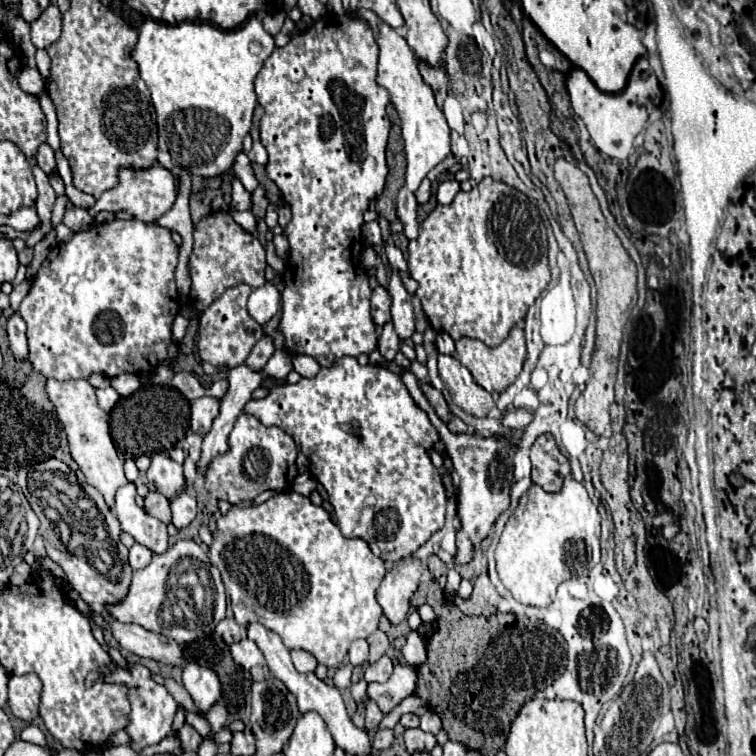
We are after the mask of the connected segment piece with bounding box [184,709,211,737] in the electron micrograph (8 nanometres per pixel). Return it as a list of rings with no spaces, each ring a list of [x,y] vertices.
[[[184,709],[185,721],[192,725],[196,731],[200,734],[201,737],[206,737],[211,732],[210,724],[207,719],[201,717],[200,715],[196,715],[194,713],[190,713]]]

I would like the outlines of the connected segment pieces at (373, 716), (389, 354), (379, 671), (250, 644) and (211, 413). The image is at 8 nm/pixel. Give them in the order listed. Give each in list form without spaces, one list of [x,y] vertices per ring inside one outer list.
[[[368,701],[368,703],[366,703],[366,725],[364,725],[364,729],[366,729],[366,731],[378,729],[382,717],[384,717],[384,715],[382,715],[382,711],[378,709],[378,705],[372,703],[372,701]]]
[[[388,323],[382,327],[382,335],[378,339],[378,351],[386,361],[394,361],[398,349],[400,349],[400,337],[396,335],[392,323]]]
[[[384,655],[382,659],[378,659],[376,663],[370,663],[370,665],[366,667],[364,679],[366,679],[366,683],[372,683],[372,681],[384,683],[390,675],[392,675],[392,661],[390,661],[388,655]]]
[[[242,639],[238,643],[234,643],[230,647],[232,651],[232,659],[242,665],[244,669],[252,669],[256,665],[264,665],[264,655],[262,651],[256,647],[254,641],[248,641],[248,639]]]
[[[200,397],[192,403],[192,415],[190,415],[190,427],[198,435],[206,435],[212,427],[214,417],[218,415],[220,401],[214,397]]]

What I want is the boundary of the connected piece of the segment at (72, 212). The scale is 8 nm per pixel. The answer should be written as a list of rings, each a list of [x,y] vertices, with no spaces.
[[[66,207],[66,213],[64,213],[62,223],[64,223],[66,227],[70,227],[72,231],[84,231],[84,229],[88,229],[94,221],[92,221],[92,217],[88,215],[86,209]]]

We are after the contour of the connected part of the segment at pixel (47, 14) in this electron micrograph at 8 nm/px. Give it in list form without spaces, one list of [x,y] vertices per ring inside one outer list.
[[[50,5],[34,23],[32,23],[32,43],[38,49],[48,49],[62,35],[62,13],[56,5]]]

